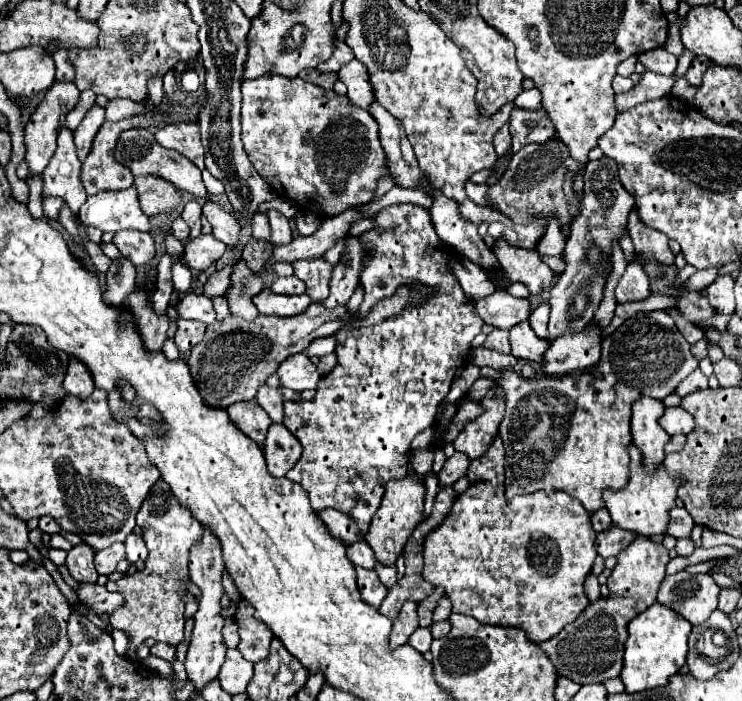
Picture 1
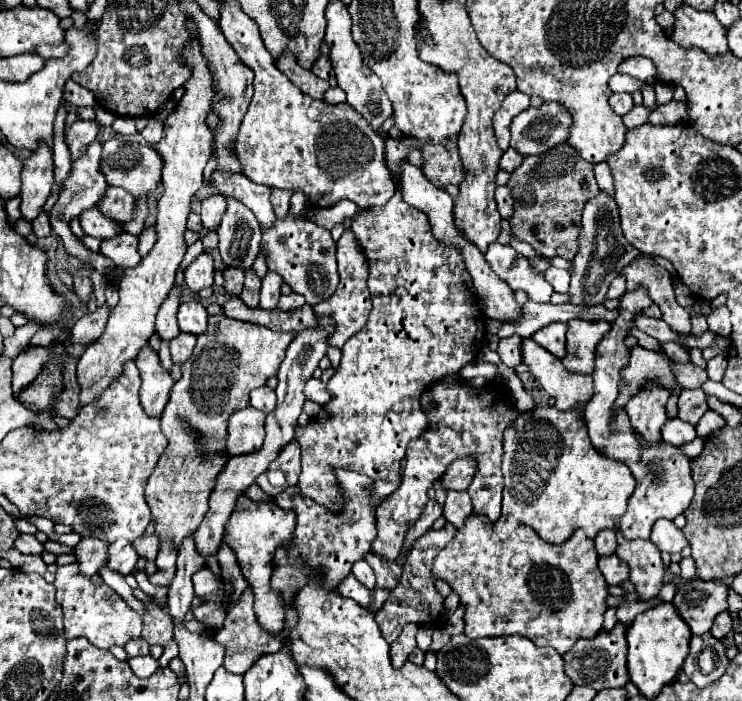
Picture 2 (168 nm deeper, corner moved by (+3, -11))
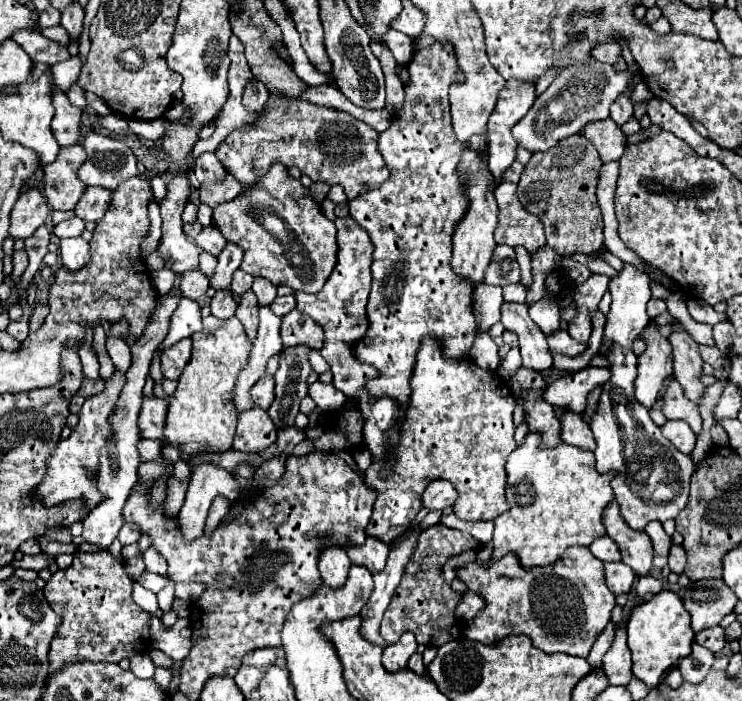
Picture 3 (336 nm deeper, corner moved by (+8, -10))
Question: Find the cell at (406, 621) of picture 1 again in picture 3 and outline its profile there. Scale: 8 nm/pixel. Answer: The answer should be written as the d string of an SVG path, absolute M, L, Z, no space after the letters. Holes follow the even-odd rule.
M404 632L400 636L398 642L390 644L386 650L384 650L384 658L382 658L382 664L388 672L398 672L398 670L404 670L408 666L408 660L410 656L416 652L418 644L416 644L416 638L412 632Z

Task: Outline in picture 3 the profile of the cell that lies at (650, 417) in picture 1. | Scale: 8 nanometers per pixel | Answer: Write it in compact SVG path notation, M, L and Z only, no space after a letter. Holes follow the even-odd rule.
M654 322L644 328L642 340L646 352L638 358L636 400L650 410L656 404L666 378L672 374L672 346L668 338L658 332Z

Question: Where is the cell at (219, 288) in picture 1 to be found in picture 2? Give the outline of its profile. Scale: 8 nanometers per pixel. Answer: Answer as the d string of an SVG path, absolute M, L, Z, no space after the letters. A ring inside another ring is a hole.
M225 267L223 269L223 279L225 279L225 285L223 285L223 291L227 295L239 295L241 289L243 289L243 269L239 267Z

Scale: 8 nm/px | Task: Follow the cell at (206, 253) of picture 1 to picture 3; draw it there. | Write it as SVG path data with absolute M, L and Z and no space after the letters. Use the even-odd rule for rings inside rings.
M200 270L184 272L182 282L180 282L180 290L182 290L182 296L186 296L190 300L198 300L208 290L208 276L202 274Z

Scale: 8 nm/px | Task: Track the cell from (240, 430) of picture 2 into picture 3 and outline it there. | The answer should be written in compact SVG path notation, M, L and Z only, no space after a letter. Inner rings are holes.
M254 408L238 416L238 430L234 436L234 450L240 452L262 452L276 442L276 424L266 410Z

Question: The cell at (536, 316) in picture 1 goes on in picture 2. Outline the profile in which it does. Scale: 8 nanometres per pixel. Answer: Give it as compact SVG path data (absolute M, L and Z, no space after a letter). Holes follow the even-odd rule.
M549 323L547 327L535 331L535 335L531 335L531 339L537 341L541 347L545 347L555 357L563 359L563 355L565 355L565 331L567 331L565 323Z

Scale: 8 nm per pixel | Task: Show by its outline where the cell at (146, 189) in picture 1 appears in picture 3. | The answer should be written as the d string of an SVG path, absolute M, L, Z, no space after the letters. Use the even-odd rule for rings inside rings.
M86 188L78 206L74 208L74 214L86 222L98 222L110 204L110 190L102 188Z

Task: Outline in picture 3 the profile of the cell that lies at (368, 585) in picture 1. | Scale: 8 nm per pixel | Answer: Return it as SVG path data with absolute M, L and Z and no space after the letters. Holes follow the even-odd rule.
M328 544L322 550L322 558L318 558L318 570L322 574L324 584L330 588L340 588L346 578L348 578L348 568L350 568L350 558L346 556L346 550L334 544Z

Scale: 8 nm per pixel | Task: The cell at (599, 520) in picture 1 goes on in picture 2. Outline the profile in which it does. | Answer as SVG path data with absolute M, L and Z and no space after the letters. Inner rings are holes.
M607 529L607 531L599 531L599 535L593 539L597 553L599 555L613 555L617 549L617 533L615 529Z

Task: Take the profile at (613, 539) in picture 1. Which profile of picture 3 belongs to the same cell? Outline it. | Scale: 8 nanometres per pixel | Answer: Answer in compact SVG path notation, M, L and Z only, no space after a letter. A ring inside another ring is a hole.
M610 562L610 564L604 564L604 570L606 570L606 584L614 596L630 592L636 576L634 570L630 570L630 566L622 562Z

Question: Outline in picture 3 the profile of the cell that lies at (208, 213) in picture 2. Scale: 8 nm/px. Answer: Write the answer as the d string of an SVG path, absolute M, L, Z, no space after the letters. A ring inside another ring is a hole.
M226 172L222 182L206 182L206 186L200 186L200 202L216 208L218 204L234 200L242 190L244 186L234 176L230 176L230 172Z

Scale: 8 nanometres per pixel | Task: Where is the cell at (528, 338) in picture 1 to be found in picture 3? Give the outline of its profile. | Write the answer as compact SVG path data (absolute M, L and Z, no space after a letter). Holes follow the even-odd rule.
M564 410L560 414L560 422L562 422L562 440L570 446L580 446L582 450L590 450L594 452L594 436L590 426L584 422L582 414L574 414Z

